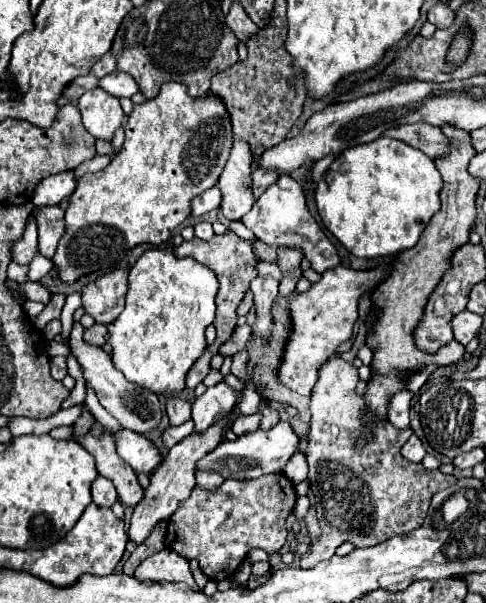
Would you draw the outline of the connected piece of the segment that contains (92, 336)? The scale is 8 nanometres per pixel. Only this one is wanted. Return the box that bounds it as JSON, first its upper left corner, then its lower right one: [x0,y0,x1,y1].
[83,324,107,346]

